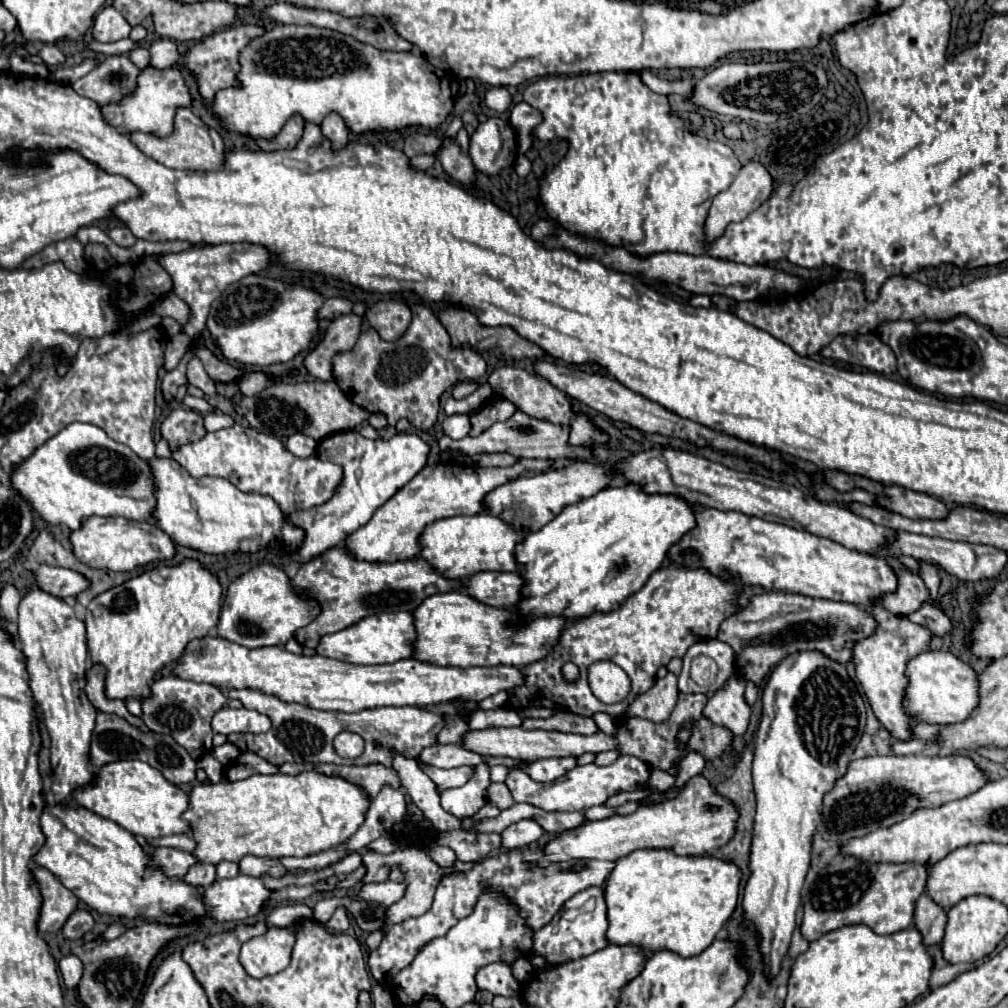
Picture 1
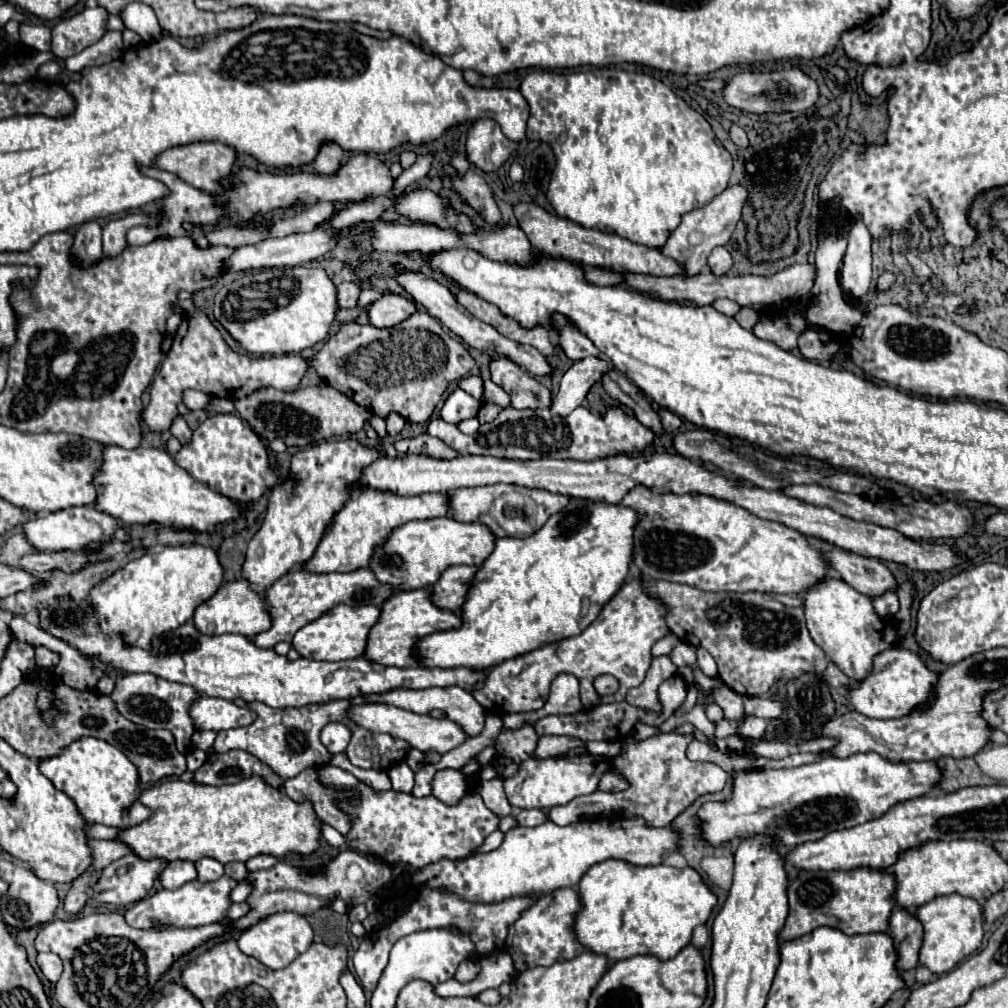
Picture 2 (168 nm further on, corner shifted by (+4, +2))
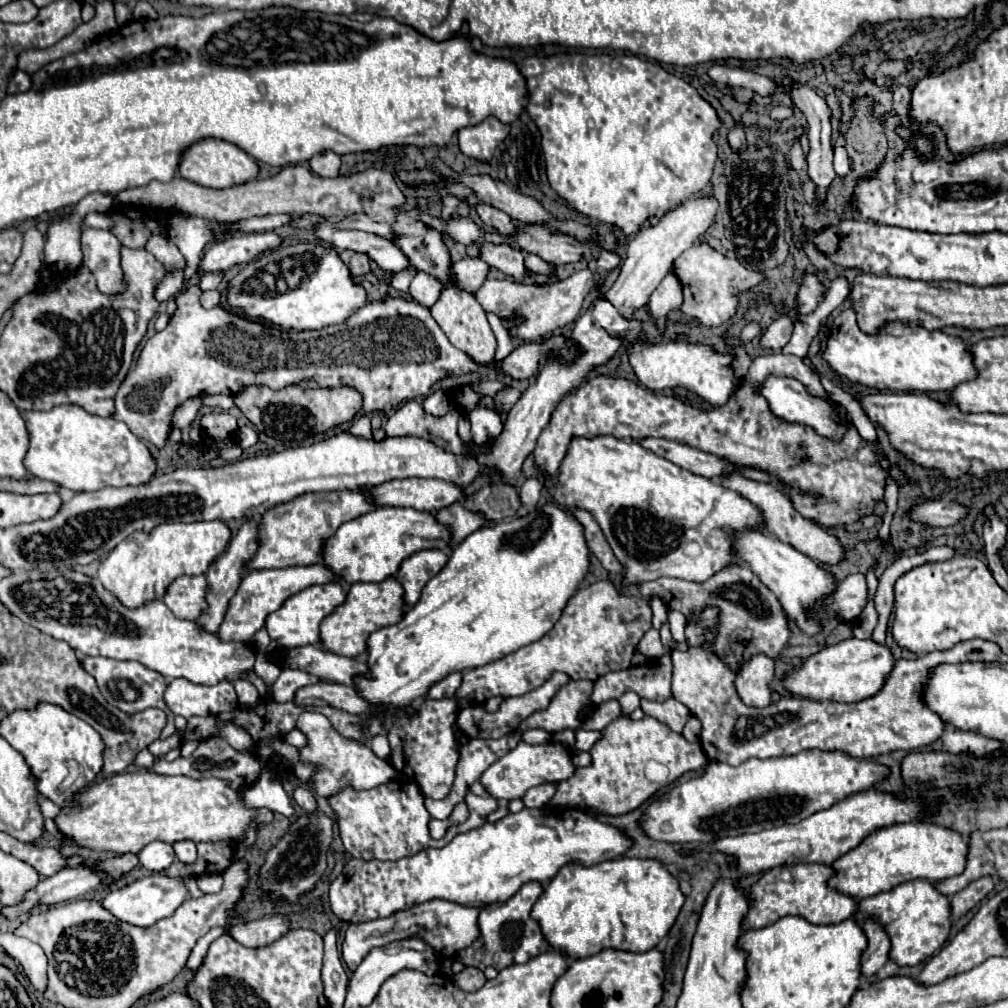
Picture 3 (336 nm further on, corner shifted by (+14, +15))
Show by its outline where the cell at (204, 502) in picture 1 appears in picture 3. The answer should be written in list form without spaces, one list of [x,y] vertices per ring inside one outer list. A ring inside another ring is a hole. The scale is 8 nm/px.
[[[58,405],[48,411],[20,411],[28,425],[28,453],[24,457],[24,467],[30,475],[46,481],[54,481],[60,487],[72,491],[98,491],[104,487],[124,487],[124,485],[144,485],[154,477],[156,463],[150,457],[142,439],[130,433],[130,429],[116,421],[114,417],[96,417],[78,405]]]

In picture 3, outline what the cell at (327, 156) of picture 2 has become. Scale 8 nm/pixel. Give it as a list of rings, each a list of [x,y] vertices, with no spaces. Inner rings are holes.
[[[324,153],[310,159],[310,169],[320,177],[338,177],[340,157],[336,153]]]

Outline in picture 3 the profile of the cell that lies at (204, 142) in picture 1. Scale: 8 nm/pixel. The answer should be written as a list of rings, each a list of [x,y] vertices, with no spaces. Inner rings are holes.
[[[204,139],[204,141],[194,143],[186,151],[184,161],[180,165],[182,177],[186,177],[202,187],[212,187],[212,189],[226,189],[226,187],[234,187],[234,185],[244,185],[248,181],[254,181],[258,177],[258,173],[260,173],[260,167],[246,151],[236,147],[234,143],[220,141],[220,139]]]

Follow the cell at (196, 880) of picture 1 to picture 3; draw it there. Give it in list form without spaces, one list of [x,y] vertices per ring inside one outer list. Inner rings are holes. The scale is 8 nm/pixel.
[[[152,841],[138,853],[142,867],[148,871],[156,871],[156,873],[164,871],[174,861],[174,857],[176,855],[172,851],[172,845],[162,843],[162,841]]]

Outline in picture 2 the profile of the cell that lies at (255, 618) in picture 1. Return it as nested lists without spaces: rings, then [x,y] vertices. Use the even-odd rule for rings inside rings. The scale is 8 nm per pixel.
[[[234,580],[226,582],[214,598],[210,598],[206,604],[202,604],[196,610],[194,626],[208,636],[218,636],[218,634],[242,634],[246,638],[254,638],[256,634],[268,630],[272,626],[272,614],[270,614],[270,604],[266,602],[266,594],[260,590],[254,590],[250,582],[246,580]]]

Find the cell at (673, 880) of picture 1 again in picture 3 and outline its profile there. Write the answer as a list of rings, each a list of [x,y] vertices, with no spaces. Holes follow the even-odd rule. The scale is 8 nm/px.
[[[610,859],[592,867],[582,867],[580,863],[564,865],[556,877],[544,887],[544,893],[532,907],[532,919],[538,921],[544,939],[560,953],[570,959],[592,957],[602,949],[624,949],[632,953],[644,953],[654,949],[660,939],[666,937],[668,929],[676,921],[680,907],[684,905],[684,895],[674,879],[660,861],[654,859]]]

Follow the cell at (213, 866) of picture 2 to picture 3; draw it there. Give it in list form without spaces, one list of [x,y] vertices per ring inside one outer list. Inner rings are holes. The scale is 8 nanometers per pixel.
[[[176,841],[172,845],[172,849],[182,863],[194,863],[196,861],[196,843],[194,841]]]

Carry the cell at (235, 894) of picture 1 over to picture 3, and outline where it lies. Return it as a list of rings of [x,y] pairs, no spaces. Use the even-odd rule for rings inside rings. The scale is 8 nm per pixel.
[[[156,873],[156,875],[144,877],[140,881],[134,881],[132,885],[126,885],[122,889],[110,891],[104,897],[102,905],[116,919],[120,919],[124,923],[130,923],[130,925],[136,925],[136,927],[150,927],[158,919],[170,917],[186,899],[188,899],[188,891],[186,891],[186,887],[182,885],[182,881],[178,877],[166,877],[162,873]]]

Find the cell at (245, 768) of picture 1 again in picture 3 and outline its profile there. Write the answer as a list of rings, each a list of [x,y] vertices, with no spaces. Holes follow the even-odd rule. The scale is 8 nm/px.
[[[210,737],[210,739],[204,739],[196,747],[196,751],[192,753],[192,757],[188,757],[188,759],[178,757],[172,763],[168,763],[164,757],[158,757],[148,771],[154,771],[158,775],[186,775],[186,777],[192,777],[192,779],[216,777],[216,779],[228,781],[228,785],[232,785],[232,789],[244,791],[244,789],[248,789],[250,785],[254,785],[258,781],[262,767],[260,767],[260,759],[258,759],[256,753],[252,753],[252,751],[240,753],[240,751],[232,749],[222,737]]]

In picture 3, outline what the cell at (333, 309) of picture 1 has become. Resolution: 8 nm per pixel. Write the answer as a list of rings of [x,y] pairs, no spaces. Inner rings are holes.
[[[356,253],[356,255],[350,259],[348,269],[350,269],[350,273],[352,273],[354,277],[368,273],[368,271],[370,271],[370,257],[368,257],[366,253]]]

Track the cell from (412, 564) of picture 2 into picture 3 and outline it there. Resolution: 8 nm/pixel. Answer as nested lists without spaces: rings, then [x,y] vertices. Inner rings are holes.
[[[378,507],[344,525],[322,545],[322,565],[328,567],[346,585],[378,583],[394,575],[400,563],[422,549],[446,549],[450,531],[440,525],[432,513],[404,507]]]

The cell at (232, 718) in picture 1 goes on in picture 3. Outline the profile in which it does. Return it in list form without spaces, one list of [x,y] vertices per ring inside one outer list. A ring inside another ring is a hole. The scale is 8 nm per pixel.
[[[182,677],[172,679],[164,691],[164,701],[174,715],[220,715],[238,709],[238,697],[232,681],[220,685],[192,685]]]

